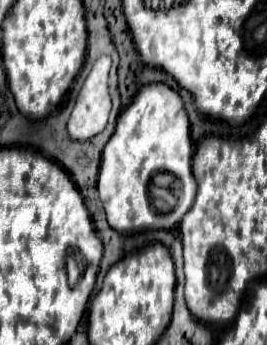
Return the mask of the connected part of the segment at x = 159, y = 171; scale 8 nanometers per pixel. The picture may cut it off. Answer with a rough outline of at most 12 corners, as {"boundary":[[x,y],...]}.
{"boundary":[[143,86],[103,150],[97,190],[121,234],[193,206],[181,96]]}

